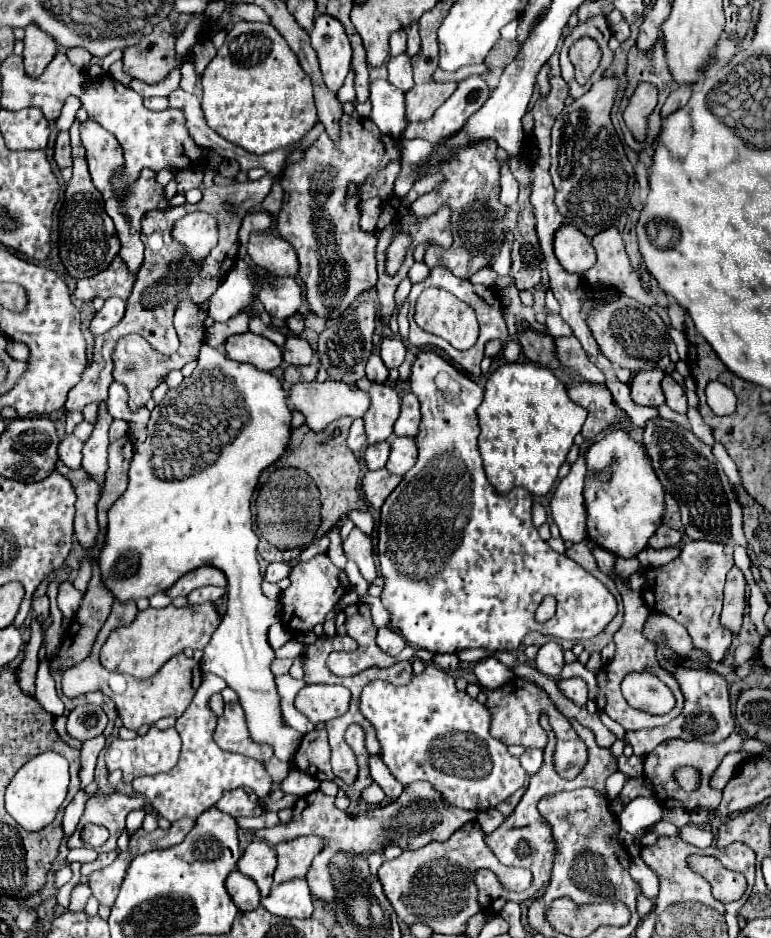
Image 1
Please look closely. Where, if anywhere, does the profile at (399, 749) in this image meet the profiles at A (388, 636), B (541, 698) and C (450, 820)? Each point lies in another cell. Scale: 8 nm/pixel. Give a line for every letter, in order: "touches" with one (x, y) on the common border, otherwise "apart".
A: apart
B: touches (489, 727)
C: touches (440, 795)

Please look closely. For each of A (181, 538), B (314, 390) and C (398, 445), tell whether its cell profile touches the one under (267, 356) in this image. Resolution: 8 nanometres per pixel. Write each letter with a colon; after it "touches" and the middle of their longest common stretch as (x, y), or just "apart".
A: touches (246, 362)
B: apart
C: apart

